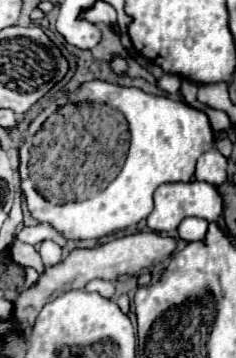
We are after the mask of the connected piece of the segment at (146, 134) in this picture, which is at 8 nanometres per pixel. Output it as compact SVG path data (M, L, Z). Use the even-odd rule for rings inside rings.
M88 81L74 93L74 97L76 101L92 97L92 103L102 101L114 105L130 125L130 147L118 177L102 193L96 193L86 201L68 201L66 205L54 205L34 189L32 179L26 173L30 170L26 166L28 149L26 145L20 147L21 191L26 195L29 211L34 219L50 223L66 239L100 239L144 221L152 213L154 191L164 183L188 183L194 177L196 159L216 145L208 115L170 97L148 95L142 89L122 87L108 81Z

